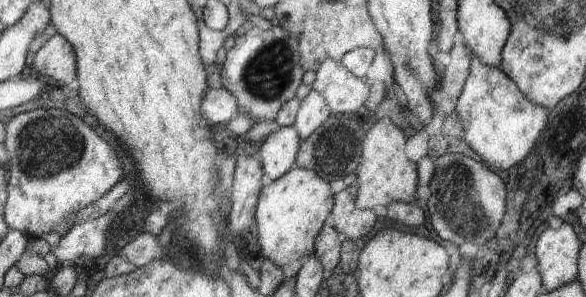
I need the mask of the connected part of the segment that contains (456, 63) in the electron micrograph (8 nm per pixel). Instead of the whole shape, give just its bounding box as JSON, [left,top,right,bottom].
[432,44,472,118]

